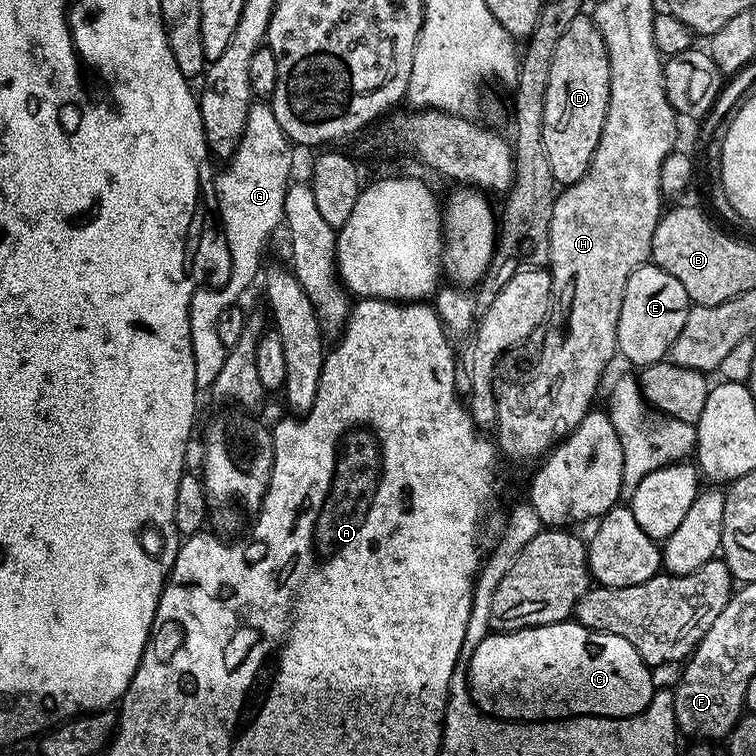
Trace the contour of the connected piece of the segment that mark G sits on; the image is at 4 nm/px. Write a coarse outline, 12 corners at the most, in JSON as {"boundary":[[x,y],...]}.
{"boundary":[[256,102],[214,208],[232,269],[190,298],[194,374],[211,389],[218,317],[257,283],[284,218],[288,135]]}

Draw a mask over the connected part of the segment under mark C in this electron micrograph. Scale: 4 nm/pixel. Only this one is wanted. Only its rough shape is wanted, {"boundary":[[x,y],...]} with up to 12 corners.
{"boundary":[[575,622],[492,632],[466,661],[497,720],[636,716],[649,665]]}

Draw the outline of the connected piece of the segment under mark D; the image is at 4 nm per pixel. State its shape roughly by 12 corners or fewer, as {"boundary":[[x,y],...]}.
{"boundary":[[588,14],[560,33],[542,142],[557,185],[592,165],[610,98]]}

